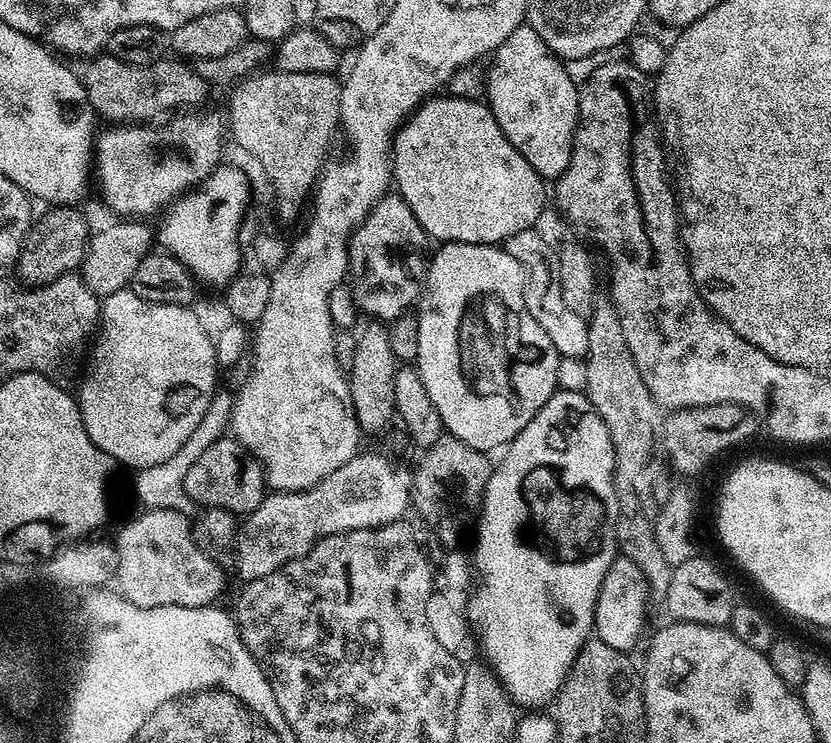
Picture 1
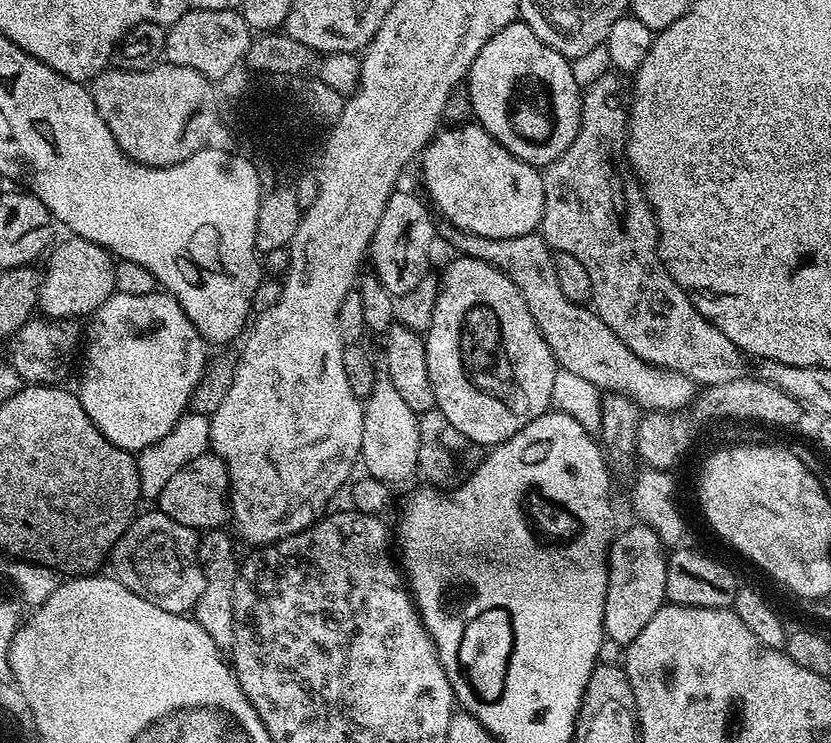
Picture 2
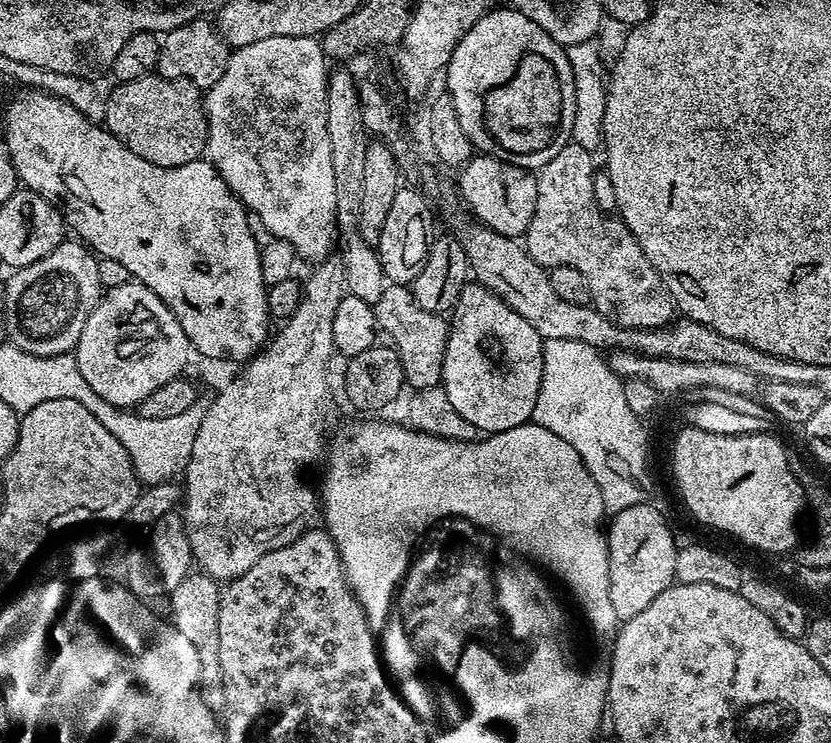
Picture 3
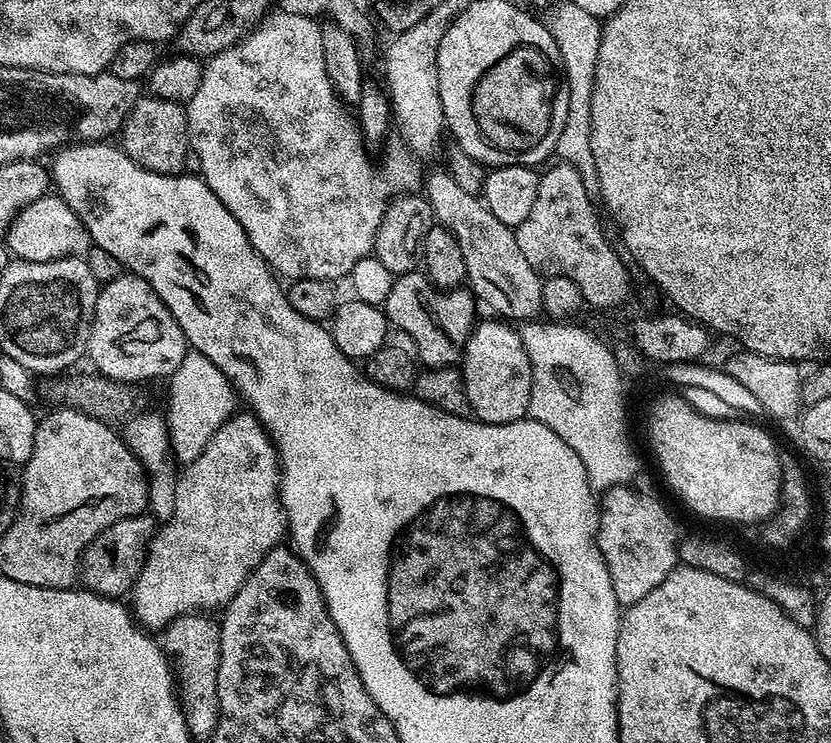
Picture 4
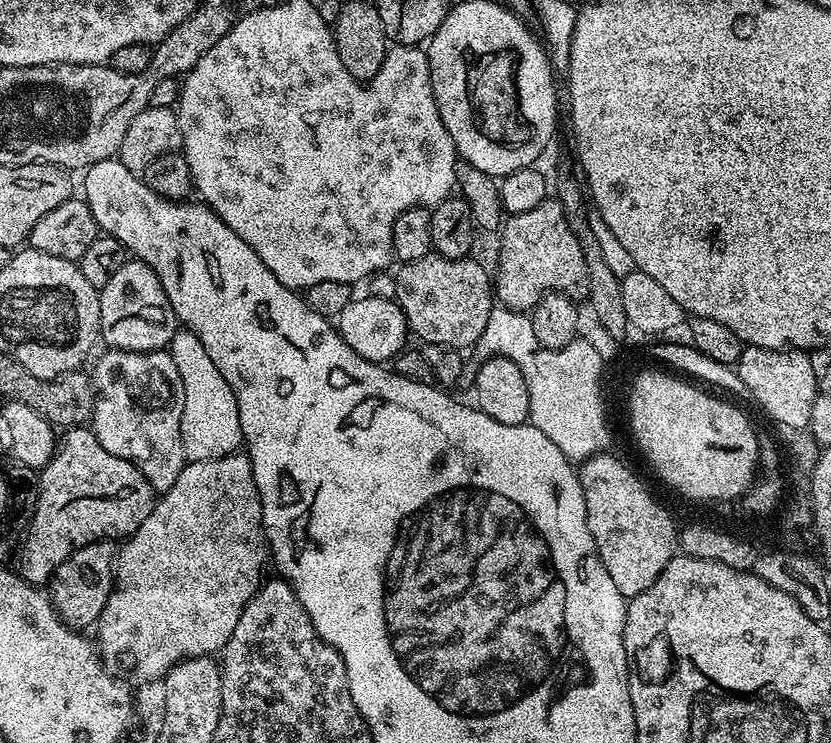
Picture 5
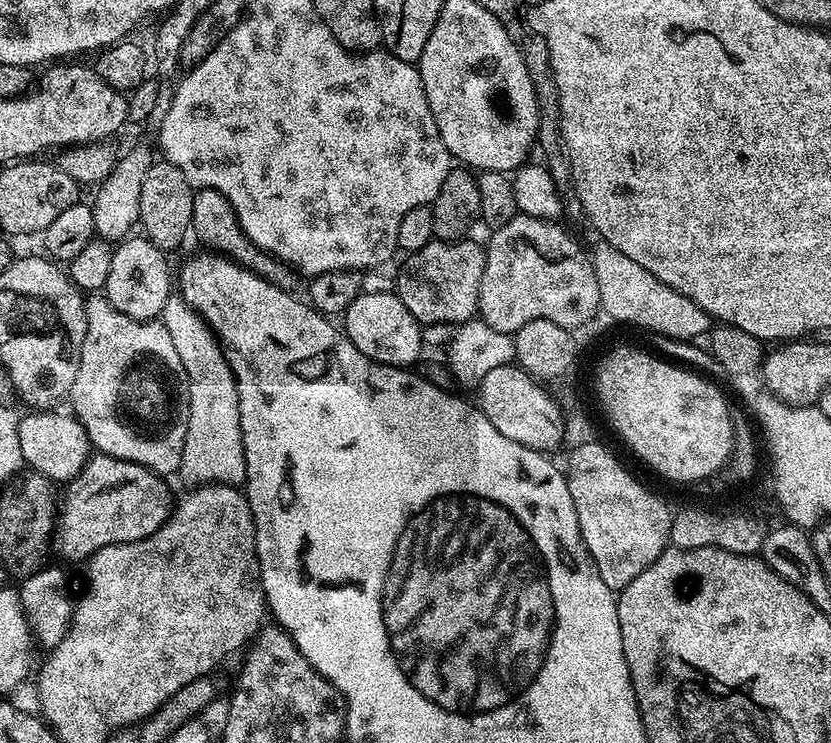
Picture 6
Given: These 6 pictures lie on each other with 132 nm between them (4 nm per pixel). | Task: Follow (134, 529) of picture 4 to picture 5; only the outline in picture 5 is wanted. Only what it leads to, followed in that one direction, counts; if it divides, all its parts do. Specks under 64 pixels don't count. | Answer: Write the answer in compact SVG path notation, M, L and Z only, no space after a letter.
M95 540L93 544L82 546L82 550L66 558L66 562L62 562L56 568L56 572L46 585L46 595L59 614L60 620L68 628L88 630L99 620L108 596L112 593L117 551L117 545L113 541Z

